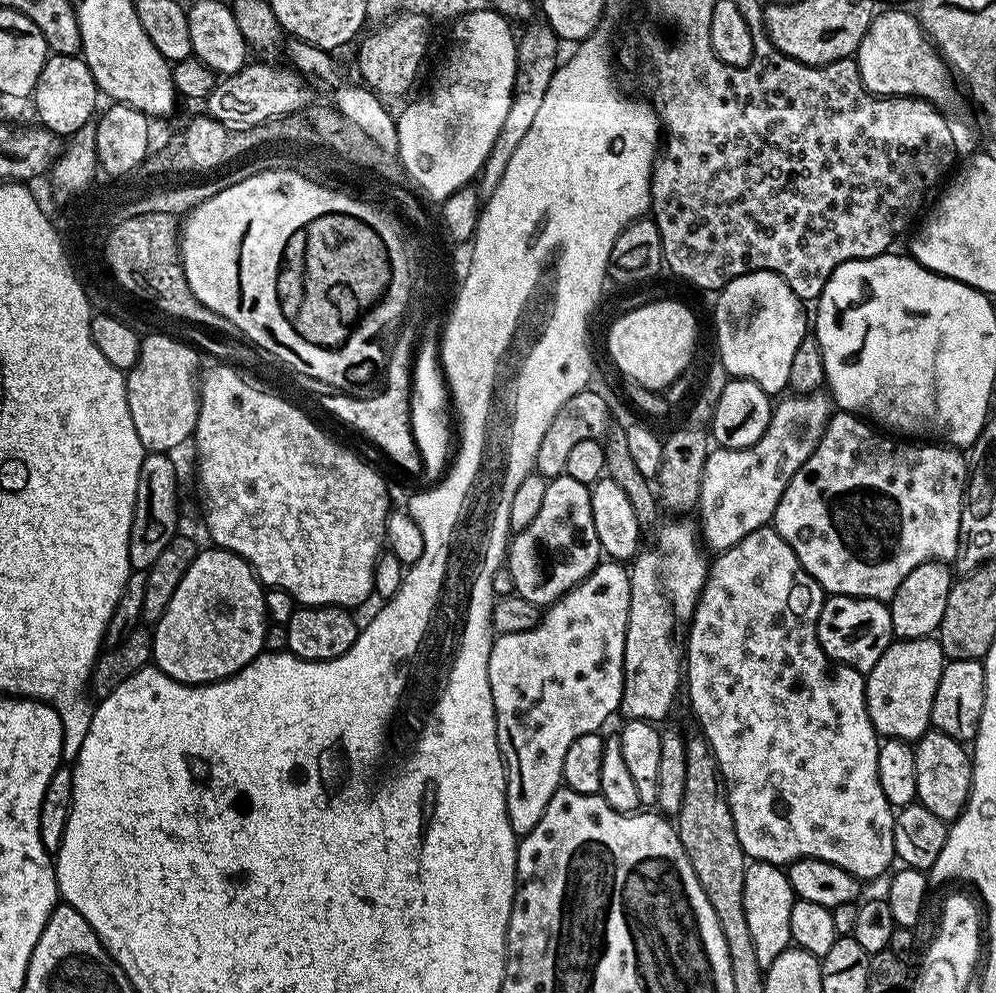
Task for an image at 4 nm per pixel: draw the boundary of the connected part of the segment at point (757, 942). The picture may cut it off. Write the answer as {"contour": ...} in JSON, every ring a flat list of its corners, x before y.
{"contour":[[761,860,749,863,744,869,744,909,746,923,750,925,750,934,754,938,754,951,758,953,758,966,769,968,792,944,790,934,790,910,794,893,788,873,781,865,767,864]]}

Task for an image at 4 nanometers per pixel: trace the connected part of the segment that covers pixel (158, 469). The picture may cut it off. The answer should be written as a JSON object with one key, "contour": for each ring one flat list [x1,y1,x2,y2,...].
{"contour":[[149,452,145,455,136,495,136,515,132,517,128,557,133,569,147,570,158,554,170,546,180,524,180,484,176,481,176,464,171,455]]}

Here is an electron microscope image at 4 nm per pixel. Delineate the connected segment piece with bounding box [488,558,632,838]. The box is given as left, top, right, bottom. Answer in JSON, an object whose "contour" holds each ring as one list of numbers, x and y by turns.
{"contour":[[601,559,588,577,547,605,539,622,530,630,493,639,488,663,490,694,494,698,498,746,508,773,504,791,508,821,517,837,523,838,538,826,550,798,562,787,566,750,570,750,582,734,600,732,608,716,619,713,631,585,629,569,621,561]]}

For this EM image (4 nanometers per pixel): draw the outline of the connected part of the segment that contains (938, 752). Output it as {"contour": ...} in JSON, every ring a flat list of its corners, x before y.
{"contour":[[929,730,921,740,915,741,914,747,918,774,916,800,926,806,930,814,938,814,938,818,945,822,958,819,972,789,972,757,969,749,961,741,935,730]]}

